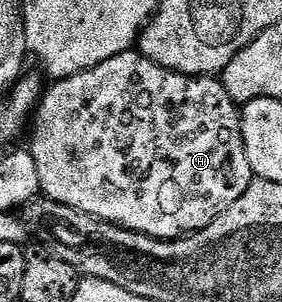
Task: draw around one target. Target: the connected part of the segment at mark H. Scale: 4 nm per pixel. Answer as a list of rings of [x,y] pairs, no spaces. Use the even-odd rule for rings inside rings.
[[[131,50],[116,54],[116,58],[108,58],[108,62],[100,62],[100,66],[89,68],[80,74],[55,79],[51,84],[54,85],[51,88],[49,85],[43,91],[42,99],[34,110],[32,127],[28,132],[28,150],[32,158],[36,158],[36,170],[40,170],[42,192],[54,204],[62,204],[65,208],[92,216],[95,220],[105,220],[107,224],[118,224],[121,228],[131,228],[134,232],[143,232],[161,240],[177,240],[180,236],[199,232],[201,228],[220,218],[220,214],[224,214],[224,210],[228,210],[228,206],[232,206],[232,202],[236,202],[236,198],[240,198],[240,194],[244,194],[244,190],[248,190],[248,186],[256,179],[248,162],[248,154],[245,153],[239,105],[234,103],[221,79],[214,76],[186,76],[183,72],[173,72],[152,62],[141,52]]]

